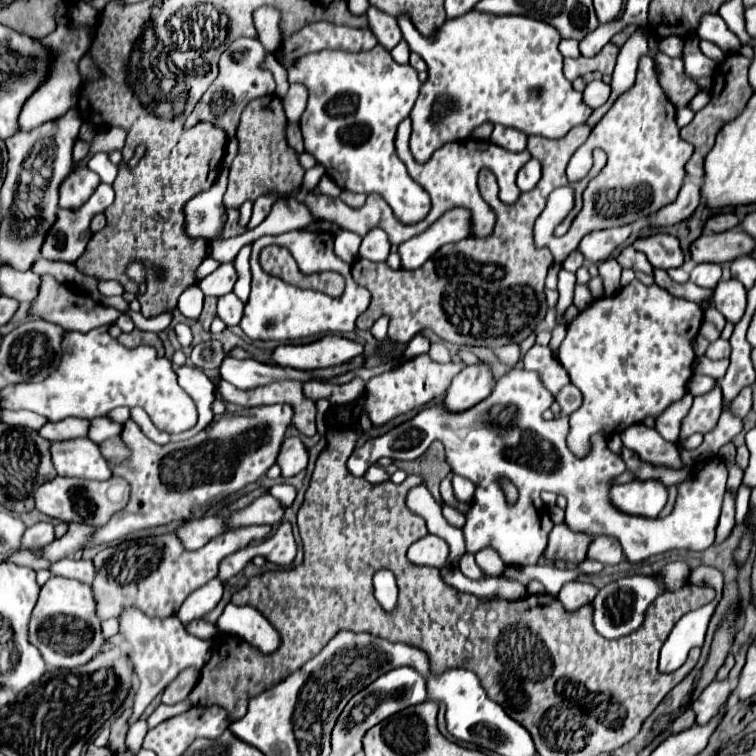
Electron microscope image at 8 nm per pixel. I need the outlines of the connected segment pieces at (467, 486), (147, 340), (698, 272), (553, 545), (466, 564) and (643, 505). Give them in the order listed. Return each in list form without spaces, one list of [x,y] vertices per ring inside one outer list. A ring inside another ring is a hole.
[[[454,475],[452,485],[454,485],[456,501],[460,501],[460,503],[470,503],[472,501],[472,497],[474,497],[474,483],[472,481],[468,481],[466,477]]]
[[[134,329],[132,333],[128,335],[120,335],[118,341],[124,343],[124,347],[138,347],[138,345],[152,345],[152,333],[146,333],[146,331],[140,331],[140,329]]]
[[[700,263],[690,273],[690,281],[704,289],[714,289],[716,283],[720,281],[720,275],[722,275],[722,267],[718,263]]]
[[[560,523],[560,525],[554,525],[550,533],[546,557],[552,561],[568,559],[568,561],[574,561],[574,565],[578,565],[580,561],[586,559],[586,551],[590,543],[592,543],[592,537],[588,537],[586,533],[576,533],[568,529],[568,525]]]
[[[464,553],[464,557],[460,559],[460,571],[462,571],[466,577],[470,577],[470,579],[476,579],[476,577],[480,579],[480,577],[484,577],[484,573],[482,573],[480,567],[476,565],[472,553]]]
[[[636,479],[624,485],[614,485],[610,491],[610,499],[624,513],[658,517],[658,513],[668,501],[668,487],[658,479]]]

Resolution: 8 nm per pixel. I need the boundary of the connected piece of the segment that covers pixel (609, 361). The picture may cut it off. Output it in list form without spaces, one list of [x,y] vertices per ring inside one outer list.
[[[638,279],[622,287],[616,295],[600,297],[580,311],[578,317],[568,323],[566,339],[558,349],[558,361],[584,395],[582,407],[570,415],[570,431],[566,437],[568,449],[574,455],[586,455],[590,451],[590,437],[594,433],[620,433],[626,427],[640,423],[648,415],[658,417],[670,403],[682,399],[696,359],[690,341],[696,337],[700,325],[702,309],[696,303],[678,299],[658,285],[646,287]]]

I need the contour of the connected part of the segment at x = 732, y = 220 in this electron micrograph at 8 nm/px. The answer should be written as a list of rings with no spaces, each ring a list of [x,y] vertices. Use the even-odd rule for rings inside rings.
[[[718,213],[704,223],[704,229],[712,231],[712,233],[722,233],[722,231],[728,231],[734,227],[738,227],[738,217],[734,213]]]

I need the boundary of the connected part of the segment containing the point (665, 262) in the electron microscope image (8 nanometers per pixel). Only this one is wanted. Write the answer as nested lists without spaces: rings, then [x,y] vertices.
[[[654,233],[650,237],[640,237],[632,245],[636,251],[642,251],[652,267],[658,269],[672,269],[680,267],[684,263],[684,253],[680,249],[680,243],[674,235],[668,233]]]

